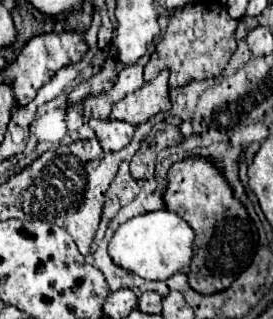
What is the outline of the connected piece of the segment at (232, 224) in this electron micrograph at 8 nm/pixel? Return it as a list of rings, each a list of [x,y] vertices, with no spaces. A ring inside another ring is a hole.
[[[205,158],[175,162],[167,172],[163,202],[167,210],[183,218],[195,232],[193,250],[197,260],[197,280],[211,280],[211,294],[227,290],[233,280],[253,262],[257,252],[257,230],[245,208],[233,198],[223,174]]]

